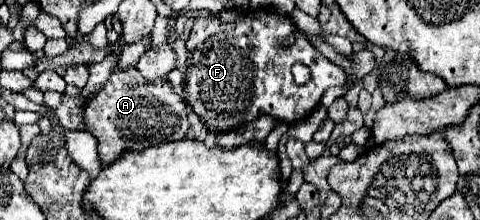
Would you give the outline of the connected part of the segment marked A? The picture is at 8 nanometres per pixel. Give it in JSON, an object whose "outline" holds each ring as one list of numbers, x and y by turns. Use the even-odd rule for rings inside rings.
{"outline":[[135,66,121,70,113,68,109,80,85,106,85,124,99,140,101,164,111,164,123,152,141,150,161,142,183,140,189,128,187,108,183,98,165,80,143,80]]}

